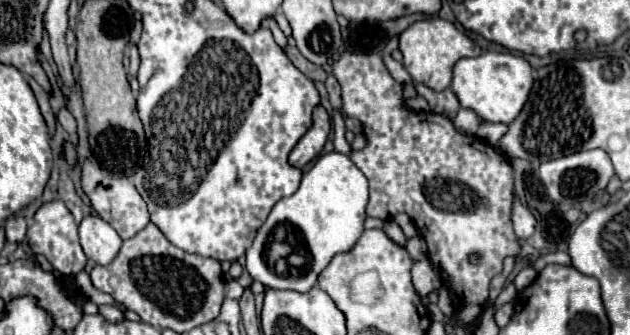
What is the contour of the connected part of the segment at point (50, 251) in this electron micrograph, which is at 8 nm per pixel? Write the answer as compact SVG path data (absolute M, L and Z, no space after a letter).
M61 200L47 202L35 212L33 224L27 228L27 244L35 254L45 256L49 260L49 264L65 276L79 274L87 264L87 258L85 258L83 248L79 244L77 224L75 224L71 212L65 208L65 204Z

